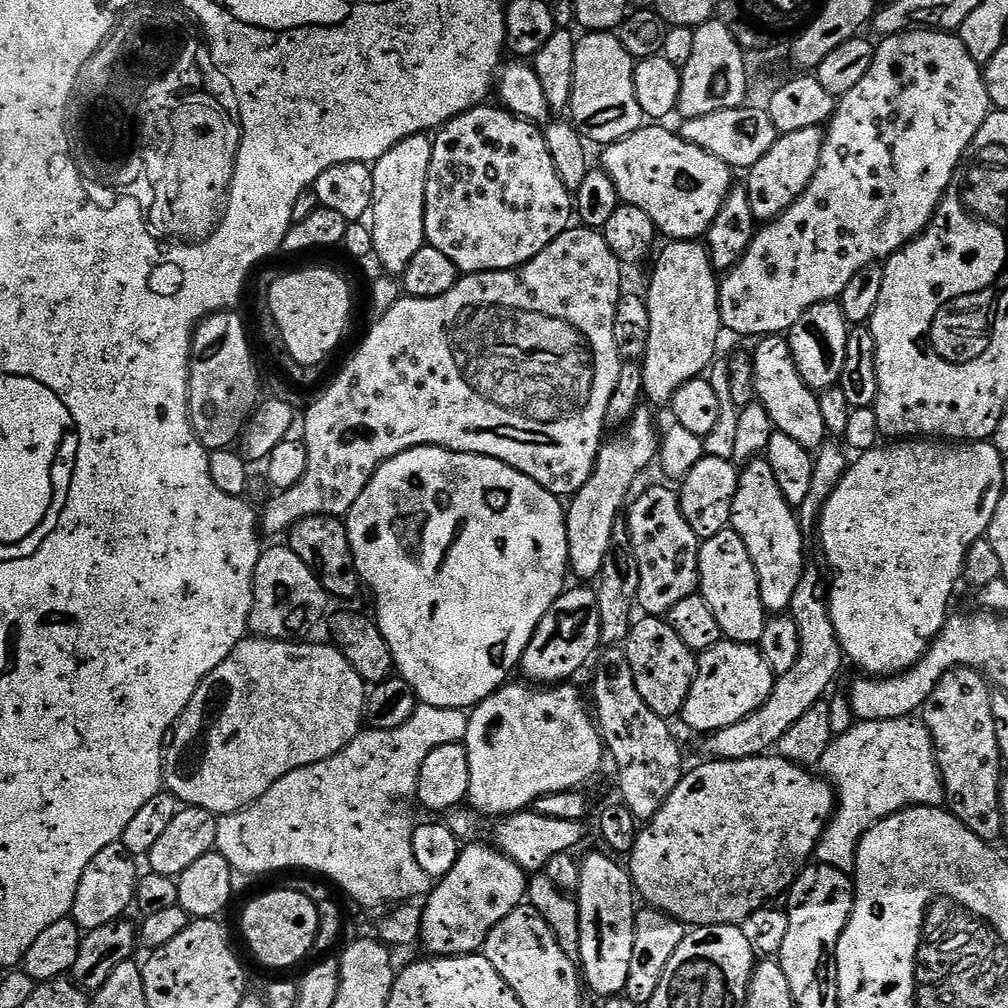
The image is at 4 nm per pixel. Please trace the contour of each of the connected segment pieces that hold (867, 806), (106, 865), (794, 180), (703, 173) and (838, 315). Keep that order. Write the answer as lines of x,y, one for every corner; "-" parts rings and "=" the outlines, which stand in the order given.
916,718
861,720
853,723
850,730
833,739
826,754
822,754
818,768
832,785
837,805
824,833
820,835
814,856
819,863
834,870
855,873
856,855
862,838
886,817
904,808
938,808
945,803
944,783
936,764
936,751
932,749
932,736
928,733
928,727
=
117,842
106,846
86,866
82,878
78,882
78,894
74,894
74,906
70,919
84,932
93,932
98,926
106,926
110,922
121,919
129,907
133,907
136,899
137,861
129,856
123,843
=
820,128
794,130
777,135
774,146
750,169
747,169
746,187
750,197
750,210
757,222
771,222
784,215
810,186
820,165
820,147
824,144
824,132
=
641,126
634,134
607,145
601,151
599,167
614,182
623,203
650,214
661,237
699,241
707,237
708,227
732,191
734,172
722,158
714,158
664,127
668,126
=
824,300
821,304
810,306
810,310
806,310
806,314
798,318
798,322
794,322
786,339
792,351
794,366
808,388
819,394
839,385
850,339
850,325
844,319
839,303

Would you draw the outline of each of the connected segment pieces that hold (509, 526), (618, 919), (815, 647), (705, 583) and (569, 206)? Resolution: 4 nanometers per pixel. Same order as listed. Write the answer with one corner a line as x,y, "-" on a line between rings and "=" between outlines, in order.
431,446
406,450
390,458
372,475
366,490
362,490
358,502
354,502
354,506
348,511
346,523
356,573
359,574
363,587
369,588
376,599
376,625
382,630
382,638
386,638
386,646
390,646
392,662
399,679
406,681
415,690
420,704
471,710
504,687
511,677
508,675
517,671
522,654
530,638
536,633
538,622
542,622
546,610
550,610
561,592
565,591
564,579
569,579
570,576
566,508
561,497
550,494
542,486
538,486
534,478
526,478
526,474
514,470
514,466
498,462
498,458
475,456
469,452
452,452
448,448
=
607,851
592,852
579,861
580,950
578,968
583,983
596,996
620,996
630,974
638,900
629,869
=
806,570
800,575
798,586
794,590
792,607
790,609
792,621
798,626
800,639
800,653
798,662
786,670
786,674
778,677
772,687
770,698
765,704
744,718
734,726
726,726
722,730
709,735
704,748
718,760
741,760
751,756
765,755
810,706
821,703
829,695
828,687
836,680
840,672
842,653
832,619
828,613
828,588
820,585
820,576
812,570
=
731,527
723,528
701,543
698,570
698,595
706,602
706,606
710,606
710,610
714,610
721,637
734,644
759,645
766,623
766,609
762,602
758,574
754,570
750,550
746,550
746,542
742,542
742,538
=
488,107
455,116
432,140
426,240
464,274
519,268
546,250
574,220
573,193
554,170
543,131
503,107

